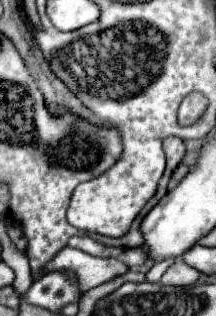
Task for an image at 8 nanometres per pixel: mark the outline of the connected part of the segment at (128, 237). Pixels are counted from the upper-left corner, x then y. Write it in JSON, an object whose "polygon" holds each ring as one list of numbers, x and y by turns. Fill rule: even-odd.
{"polygon":[[148,210,140,212,140,216,136,218,136,222,134,222,134,224,132,224,132,228,128,230,128,234,120,236,120,238,104,238,104,236,96,236,96,240,98,240,98,242,104,242,104,244,108,244,108,246,124,246,124,248,138,248,138,246,142,244,142,234,140,234,140,230,138,230,138,224,140,224,140,220,142,220,142,216,144,216,146,212,148,212]]}

